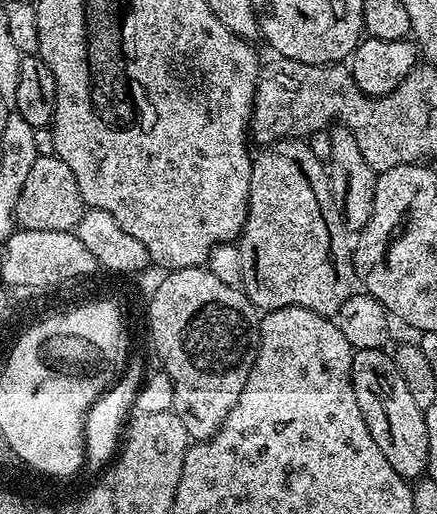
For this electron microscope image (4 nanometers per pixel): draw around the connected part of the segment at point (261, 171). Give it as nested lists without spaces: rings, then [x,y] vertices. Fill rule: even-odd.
[[[278,139],[254,156],[249,185],[249,209],[243,234],[237,240],[241,257],[242,290],[260,312],[286,307],[304,307],[318,315],[338,316],[341,305],[356,290],[357,276],[353,243],[343,221],[343,212],[332,190],[328,164],[313,153],[303,139]]]

